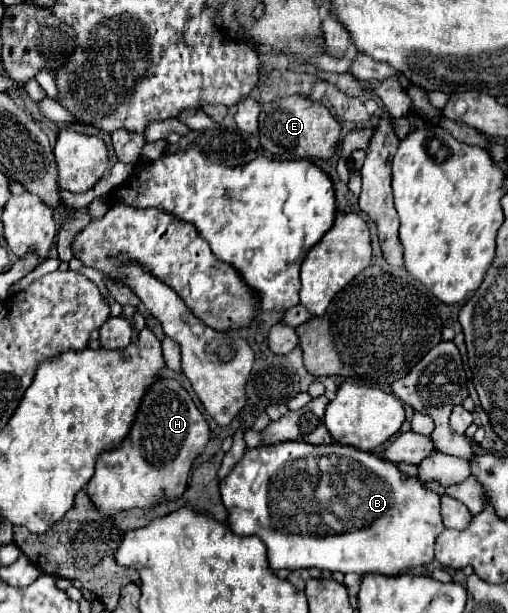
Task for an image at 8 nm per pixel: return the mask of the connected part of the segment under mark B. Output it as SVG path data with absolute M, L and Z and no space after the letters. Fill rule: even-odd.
M285 441L249 449L221 481L219 491L229 511L229 529L235 535L259 537L267 547L269 567L273 571L317 567L357 575L399 575L407 567L429 563L433 559L433 545L443 531L439 495L421 487L415 477L405 477L397 465L339 443L311 445Z

